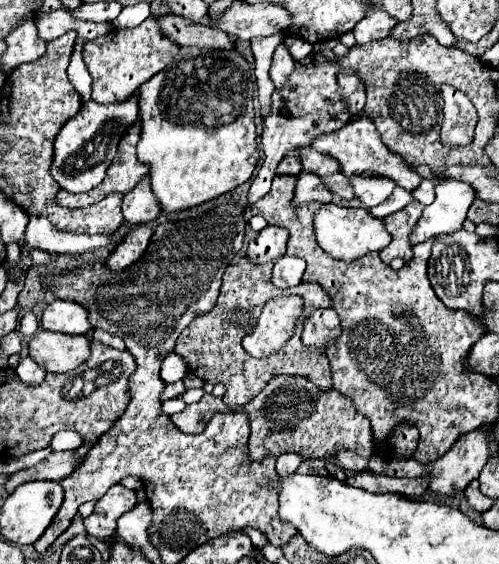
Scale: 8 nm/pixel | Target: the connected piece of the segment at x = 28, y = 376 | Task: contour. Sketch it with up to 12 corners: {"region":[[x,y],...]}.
{"region":[[30,357],[20,359],[16,373],[26,385],[40,385],[46,369]]}

